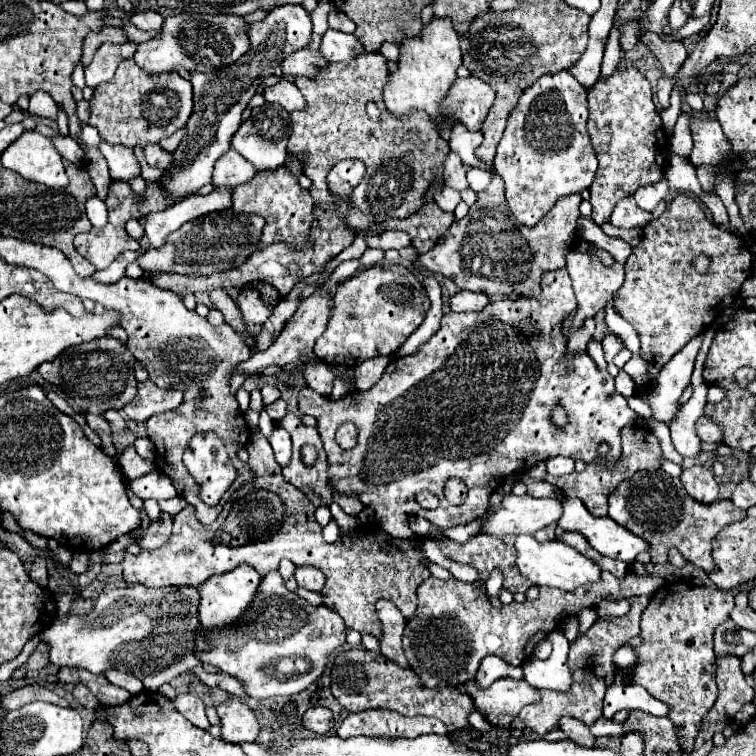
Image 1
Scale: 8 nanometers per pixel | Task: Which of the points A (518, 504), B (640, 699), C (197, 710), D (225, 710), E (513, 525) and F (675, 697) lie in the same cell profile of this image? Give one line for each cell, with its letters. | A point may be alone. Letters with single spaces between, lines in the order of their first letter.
A E
B
C
D
F

